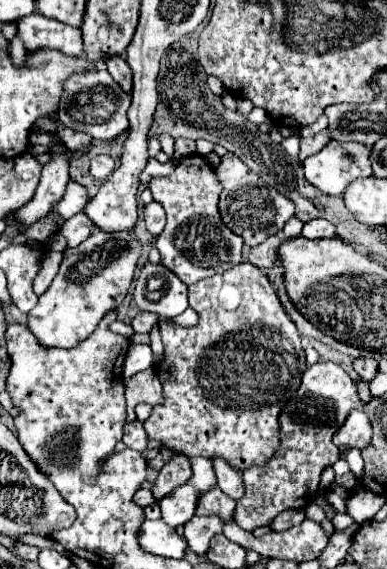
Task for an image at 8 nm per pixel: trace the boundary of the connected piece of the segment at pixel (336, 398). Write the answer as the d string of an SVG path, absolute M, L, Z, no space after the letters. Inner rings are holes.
M315 363L303 373L303 381L281 409L281 445L269 459L269 465L251 465L243 471L245 495L237 501L233 521L253 531L269 525L287 509L303 509L315 501L321 471L339 459L339 449L333 445L333 433L343 425L349 411L361 405L357 385L337 363Z

